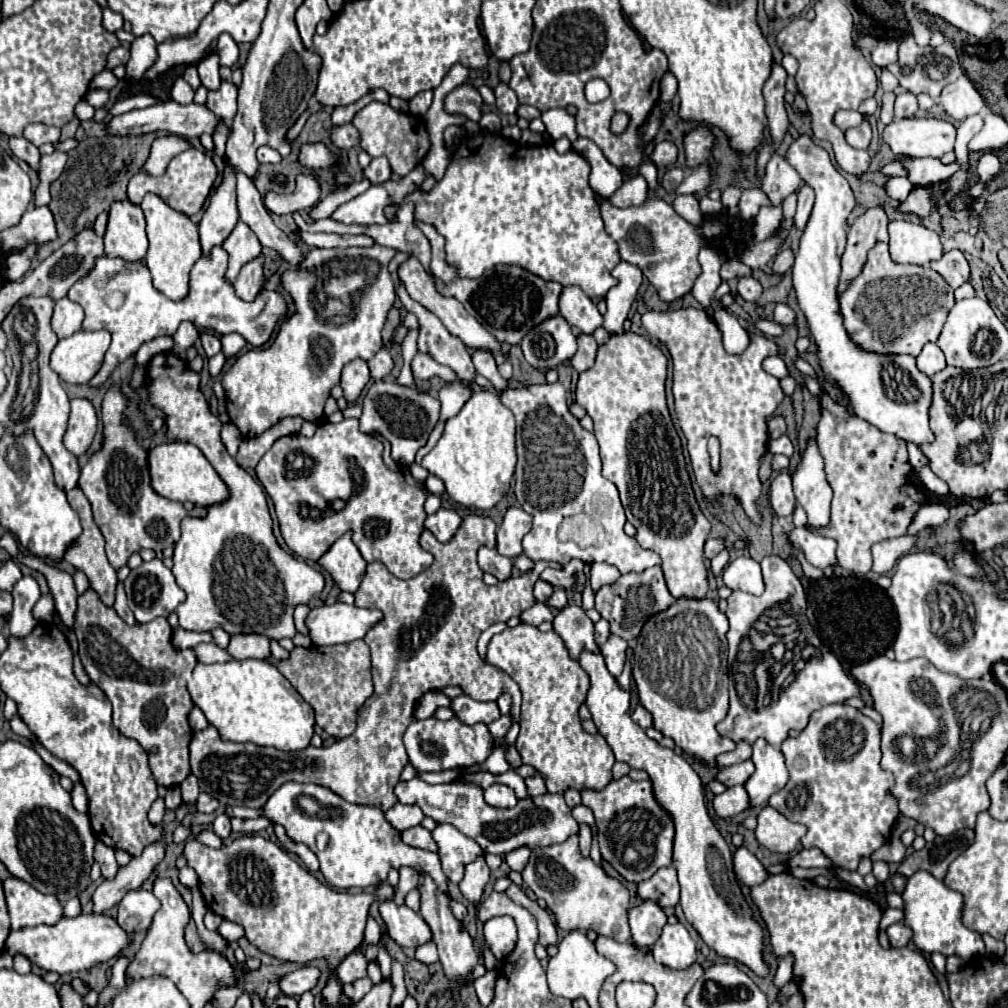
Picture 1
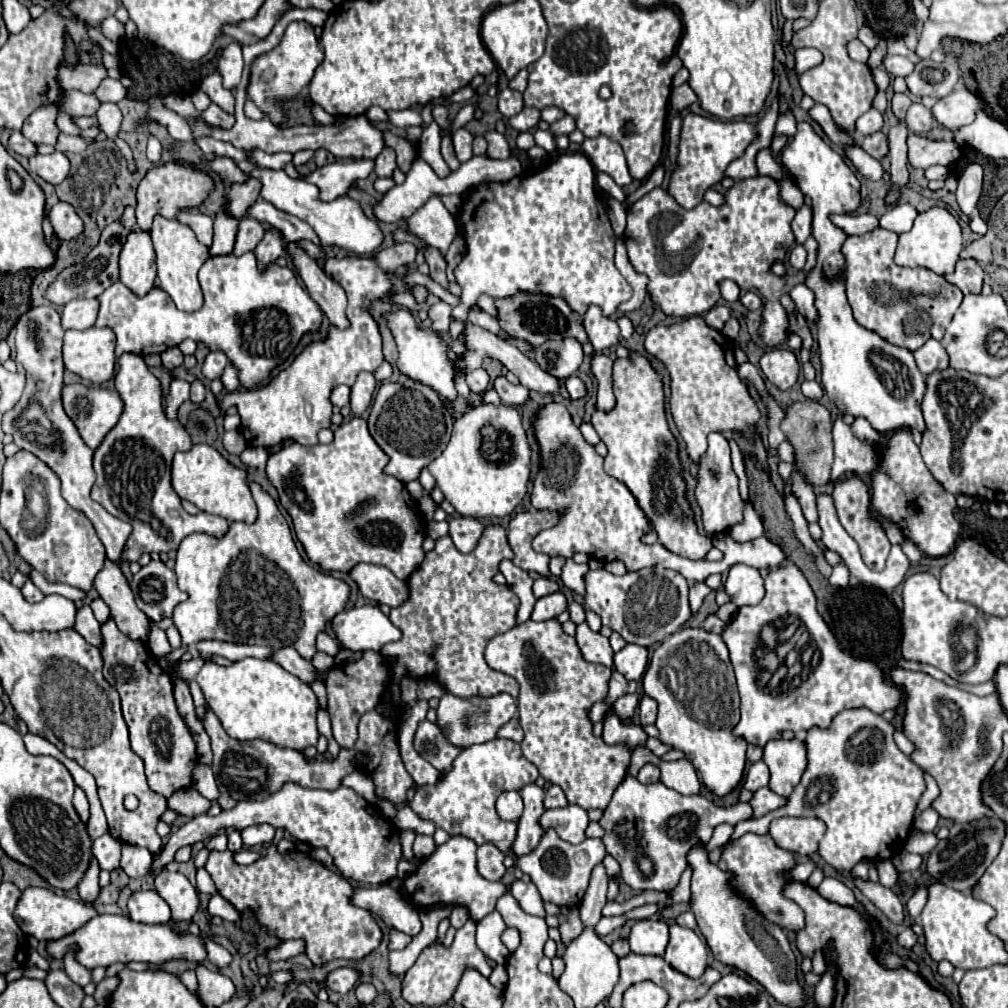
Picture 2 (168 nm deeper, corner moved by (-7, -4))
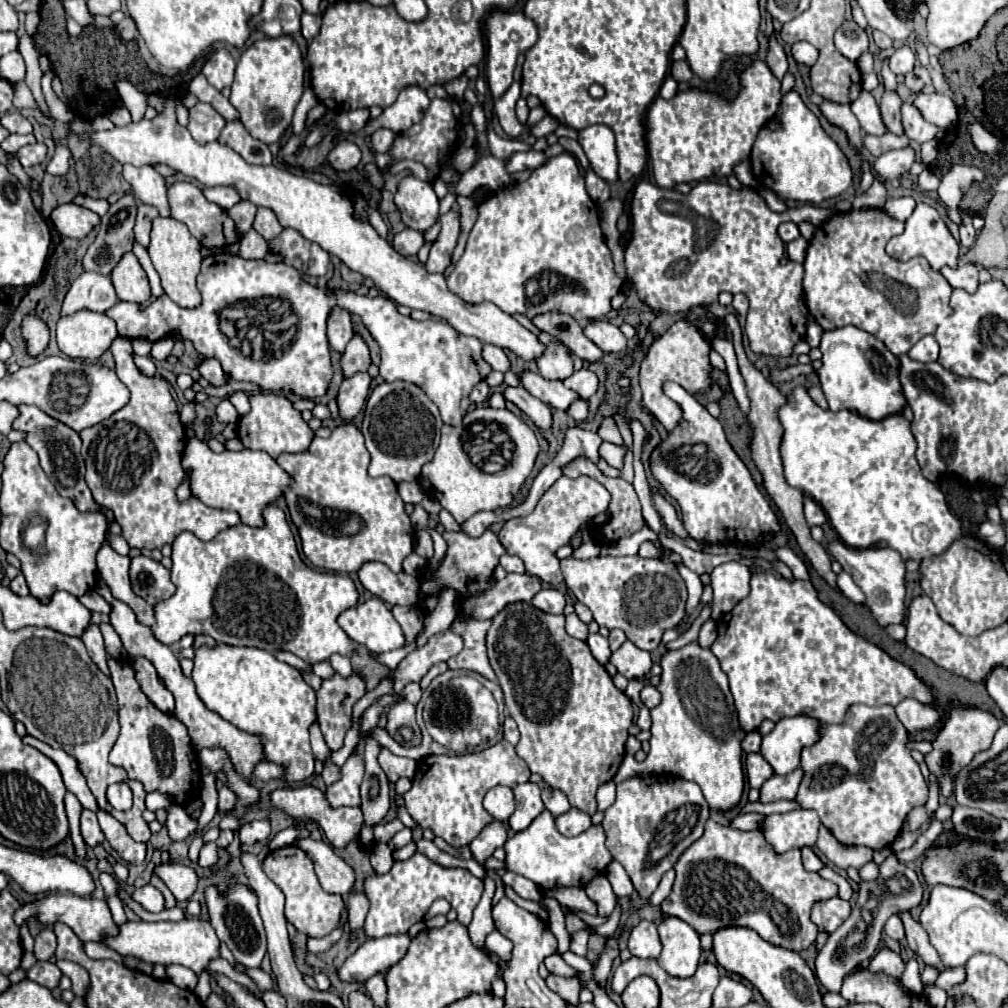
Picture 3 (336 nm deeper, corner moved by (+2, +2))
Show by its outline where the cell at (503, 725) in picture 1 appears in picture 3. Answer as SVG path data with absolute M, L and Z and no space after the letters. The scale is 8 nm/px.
M505 717L503 723L503 739L507 739L509 743L517 743L519 741L519 731L517 731L517 723L511 717Z

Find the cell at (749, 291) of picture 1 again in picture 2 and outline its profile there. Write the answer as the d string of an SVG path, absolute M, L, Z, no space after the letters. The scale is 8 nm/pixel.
M752 291L744 293L744 295L740 297L740 303L742 303L746 309L750 309L750 311L754 311L754 309L760 309L760 307L762 307L762 299L760 299L756 293L752 293Z

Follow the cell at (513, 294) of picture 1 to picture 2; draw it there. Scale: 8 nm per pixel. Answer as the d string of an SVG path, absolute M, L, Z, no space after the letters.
M518 293L518 295L510 297L510 299L496 299L496 307L498 307L500 327L508 335L526 339L528 343L532 343L536 347L540 347L542 343L546 343L550 339L566 339L566 337L574 337L582 345L588 343L588 335L584 331L582 317L576 311L572 311L564 299L548 297L548 295Z

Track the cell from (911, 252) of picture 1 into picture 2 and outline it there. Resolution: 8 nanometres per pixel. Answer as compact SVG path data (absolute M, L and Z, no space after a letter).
M932 207L928 211L918 213L914 227L908 233L900 235L894 261L896 265L902 265L902 267L926 267L938 275L946 275L954 271L956 261L960 259L962 247L964 245L962 245L962 233L960 233L958 221L952 217L948 209Z

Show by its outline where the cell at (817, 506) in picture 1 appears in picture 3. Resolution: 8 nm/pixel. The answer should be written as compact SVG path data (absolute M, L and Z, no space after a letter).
M833 539L827 545L827 551L843 571L847 571L857 587L865 593L867 605L871 607L875 619L881 627L889 623L903 623L905 621L905 563L901 555L889 547L871 547L871 549L853 549L845 545L841 539Z

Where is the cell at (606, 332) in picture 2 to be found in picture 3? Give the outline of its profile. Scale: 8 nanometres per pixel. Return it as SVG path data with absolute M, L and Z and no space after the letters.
M589 321L585 327L583 327L583 333L603 351L609 351L609 353L619 353L627 347L627 337L619 331L619 327L615 327L613 323L609 321Z

